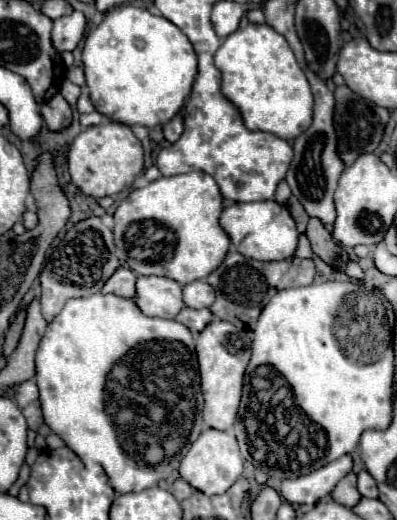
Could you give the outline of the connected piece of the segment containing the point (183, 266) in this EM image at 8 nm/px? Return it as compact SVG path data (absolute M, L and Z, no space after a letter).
M191 171L173 177L161 177L151 181L147 187L131 191L115 211L115 245L125 255L125 263L137 275L165 275L181 285L193 283L197 279L205 279L211 271L215 271L227 255L229 237L219 227L219 215L223 209L221 191L211 175Z

